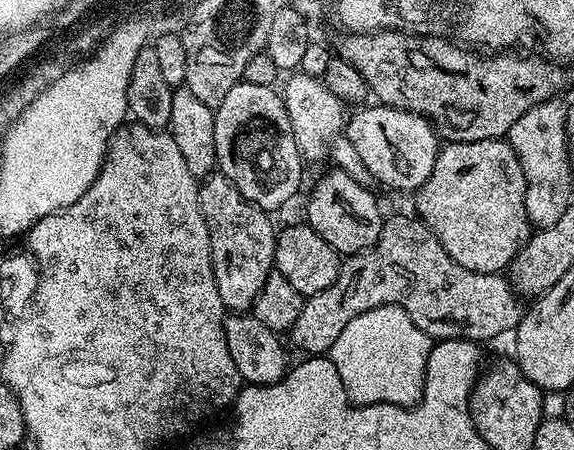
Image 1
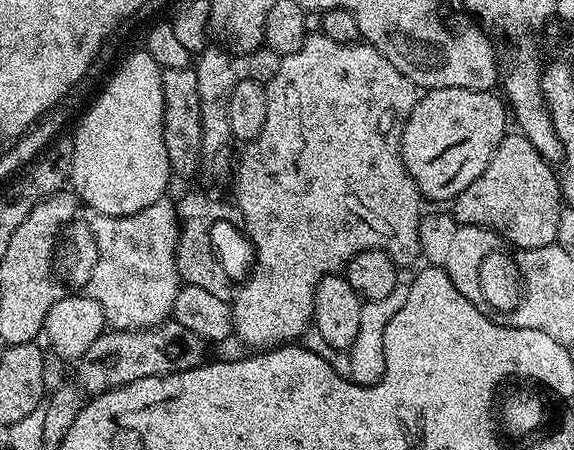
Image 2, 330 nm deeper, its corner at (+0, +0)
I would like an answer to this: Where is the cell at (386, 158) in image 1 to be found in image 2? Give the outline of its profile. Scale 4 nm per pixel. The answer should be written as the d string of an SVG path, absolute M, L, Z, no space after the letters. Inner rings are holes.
M433 88L425 91L423 95L417 99L414 110L410 110L410 118L404 123L402 130L402 138L400 139L400 157L406 166L408 176L414 178L414 182L418 186L421 197L425 201L428 200L448 200L455 201L458 194L462 194L462 190L466 190L466 186L470 186L470 182L474 182L474 178L478 178L478 174L482 174L482 170L486 170L486 166L490 162L490 158L494 158L494 150L498 150L498 146L504 141L506 129L504 127L510 124L510 116L506 111L506 104L499 95L496 97L495 91L491 92L475 92L474 90L466 90L465 88Z

